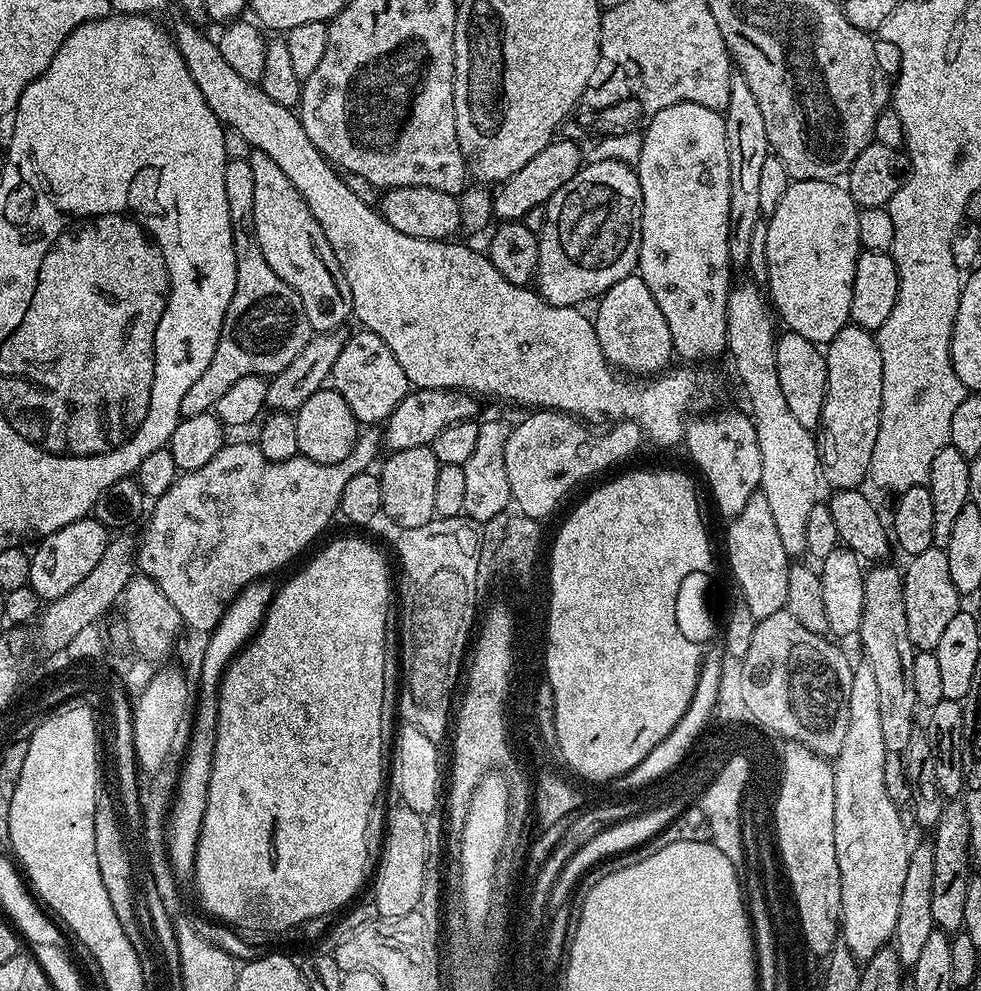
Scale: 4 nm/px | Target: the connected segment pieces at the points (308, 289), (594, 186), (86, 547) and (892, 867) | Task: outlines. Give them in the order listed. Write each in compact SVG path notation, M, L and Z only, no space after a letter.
M253 151L247 162L250 170L254 170L256 241L266 262L270 262L270 270L302 298L313 333L343 329L343 324L352 316L350 282L346 282L346 274L342 274L342 266L338 266L338 258L334 258L334 250L330 250L330 242L326 242L318 218L310 214L310 206L306 206L302 194L294 190L294 182L278 170L269 156Z
M593 160L585 163L548 199L545 224L538 233L538 266L534 277L535 291L554 306L583 305L583 300L595 301L614 282L633 275L640 259L640 223L642 222L642 186L631 164L617 160Z
M95 518L75 520L43 537L35 545L36 552L31 553L28 584L34 594L38 594L44 602L70 594L70 590L74 590L74 586L78 586L78 582L82 582L82 578L86 578L86 574L98 566L98 562L102 562L109 539L110 530Z
M863 662L852 669L850 682L850 724L846 726L846 738L842 750L834 757L834 850L838 858L838 870L842 878L842 910L840 931L842 940L852 956L859 962L874 958L891 941L894 922L898 922L898 901L902 899L902 886L906 879L906 866L910 843L906 825L900 821L900 809L890 802L886 794L886 746L882 742L878 685L874 670Z

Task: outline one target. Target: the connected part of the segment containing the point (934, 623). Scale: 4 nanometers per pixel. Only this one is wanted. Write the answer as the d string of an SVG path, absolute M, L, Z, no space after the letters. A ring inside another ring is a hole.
M938 547L922 550L922 554L907 561L908 569L903 569L904 601L906 602L906 630L912 647L921 652L935 652L938 641L954 614L962 611L961 592L950 579L950 562L945 549Z

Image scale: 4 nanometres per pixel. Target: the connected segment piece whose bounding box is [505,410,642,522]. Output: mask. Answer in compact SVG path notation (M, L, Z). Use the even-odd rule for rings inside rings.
M536 410L519 425L513 427L509 442L506 443L505 466L506 475L509 479L511 499L515 507L520 508L530 518L543 521L543 516L548 516L560 504L560 499L571 490L575 484L583 482L587 476L632 456L640 448L642 433L639 426L632 420L621 419L620 424L613 426L609 432L595 432L587 428L583 419L559 410Z

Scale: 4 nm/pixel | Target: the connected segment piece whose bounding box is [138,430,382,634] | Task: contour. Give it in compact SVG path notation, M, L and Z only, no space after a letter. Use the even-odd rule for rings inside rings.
M364 430L357 435L356 444L352 447L352 452L346 458L342 458L342 462L334 462L333 464L319 464L310 458L297 454L294 458L290 458L286 462L270 462L262 454L262 450L255 444L232 444L225 443L222 450L218 450L218 454L214 454L214 458L210 458L210 462L206 462L206 466L202 466L193 472L185 472L177 475L174 486L170 486L170 490L166 490L166 494L155 497L153 506L147 513L146 521L148 525L144 528L144 537L138 540L138 568L143 575L148 576L162 590L162 594L166 594L166 598L170 598L170 602L174 602L174 610L178 610L181 621L185 625L188 624L196 632L204 632L211 634L218 626L220 619L223 618L224 612L234 603L235 598L248 584L254 583L255 580L263 580L271 577L279 570L283 564L288 564L307 544L312 544L316 540L316 535L327 526L332 520L332 515L337 515L340 499L342 498L342 490L346 490L346 482L350 482L350 478L354 478L354 474L362 474L369 471L377 463L376 455L382 452L382 436L376 430Z

